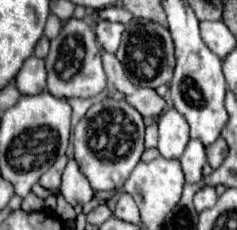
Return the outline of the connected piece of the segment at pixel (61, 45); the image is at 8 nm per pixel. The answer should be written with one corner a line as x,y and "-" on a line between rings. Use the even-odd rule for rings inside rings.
70,18
60,34
50,42
50,52
46,56
48,70
48,92
56,98
94,98
106,88
106,72
102,66
102,50
96,42
92,26
84,20

